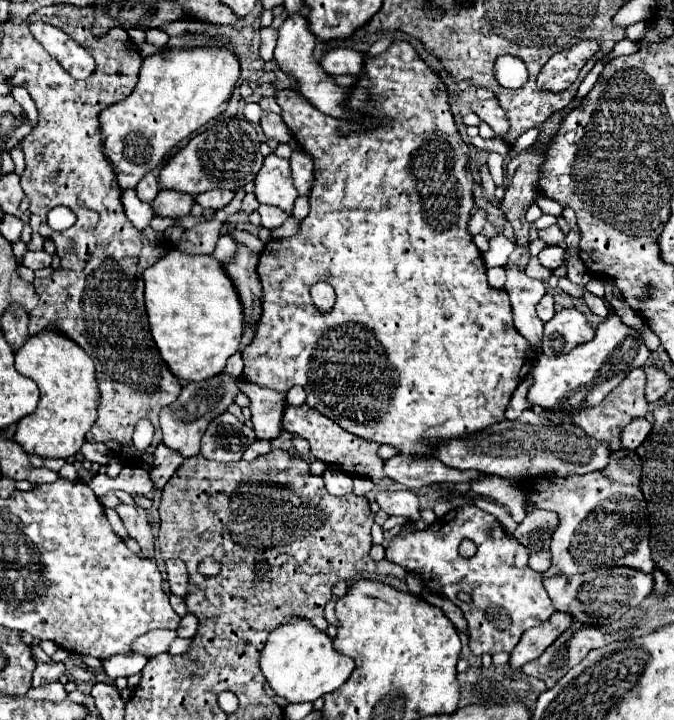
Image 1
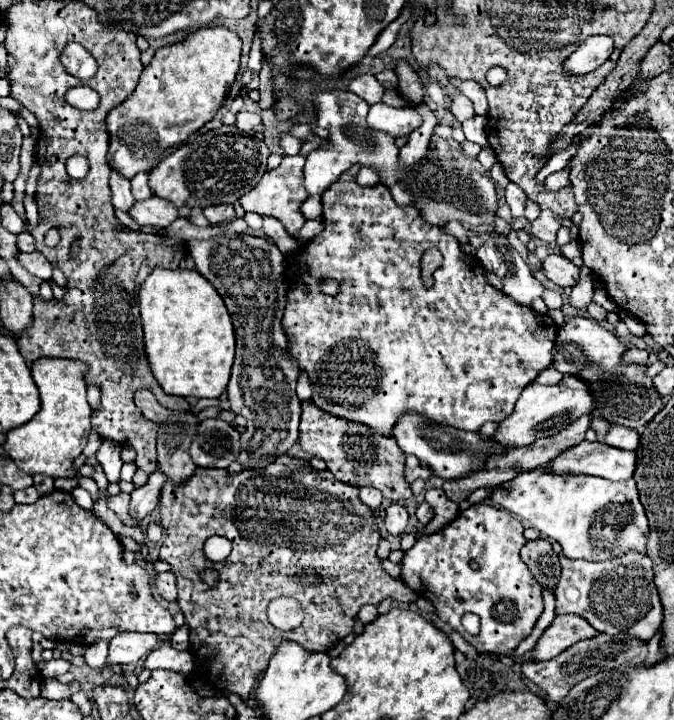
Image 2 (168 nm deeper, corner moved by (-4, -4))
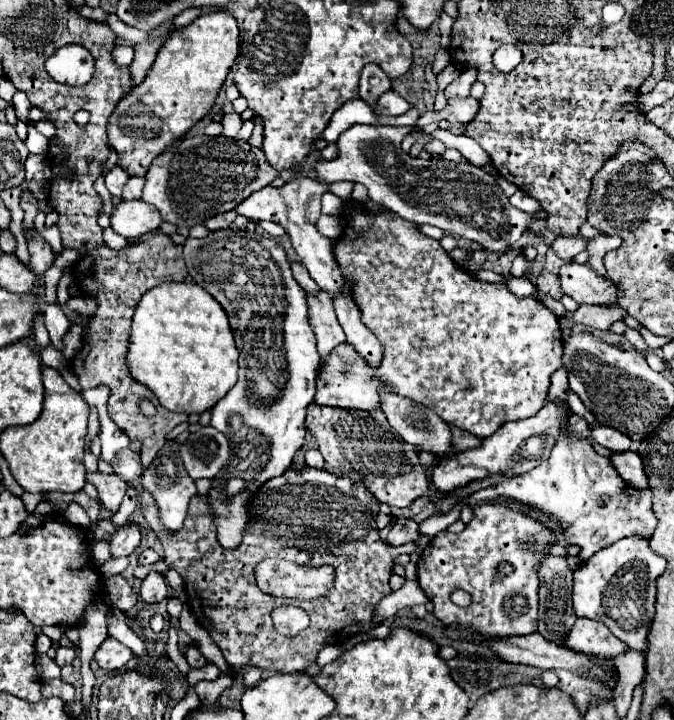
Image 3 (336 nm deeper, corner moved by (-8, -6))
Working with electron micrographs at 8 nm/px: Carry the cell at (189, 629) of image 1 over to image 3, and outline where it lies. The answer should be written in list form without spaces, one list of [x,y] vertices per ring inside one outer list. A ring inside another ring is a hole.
[[[190,645],[188,649],[186,649],[186,653],[184,653],[184,657],[186,657],[186,661],[190,663],[190,667],[194,667],[194,669],[198,669],[198,667],[202,667],[204,663],[206,663],[206,659],[204,659],[204,655],[194,647],[194,645]]]

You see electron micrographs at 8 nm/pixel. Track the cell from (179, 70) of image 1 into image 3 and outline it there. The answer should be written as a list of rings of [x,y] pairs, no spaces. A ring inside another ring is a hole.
[[[226,11],[200,15],[190,25],[172,33],[160,47],[146,79],[134,87],[108,121],[108,143],[118,153],[118,165],[128,175],[144,177],[150,163],[184,137],[214,109],[220,87],[238,59],[240,31]]]

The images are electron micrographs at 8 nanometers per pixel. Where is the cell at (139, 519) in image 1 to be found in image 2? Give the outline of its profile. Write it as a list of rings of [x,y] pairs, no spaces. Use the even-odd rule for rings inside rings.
[[[118,493],[118,495],[110,495],[108,497],[108,509],[112,509],[126,525],[132,525],[132,527],[138,527],[136,521],[128,521],[128,493]]]

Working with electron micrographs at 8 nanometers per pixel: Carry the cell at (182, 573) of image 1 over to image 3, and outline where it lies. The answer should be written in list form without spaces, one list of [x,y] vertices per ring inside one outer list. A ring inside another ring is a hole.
[[[150,571],[142,583],[140,595],[146,603],[160,603],[162,599],[166,599],[168,597],[168,585],[166,585],[166,579],[162,577],[162,573]]]

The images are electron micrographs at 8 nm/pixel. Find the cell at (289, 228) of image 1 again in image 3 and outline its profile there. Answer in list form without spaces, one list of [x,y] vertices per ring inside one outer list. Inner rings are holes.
[[[322,215],[320,219],[318,219],[318,223],[316,223],[316,229],[324,235],[324,237],[328,237],[328,239],[336,239],[336,237],[340,237],[340,233],[342,233],[342,221],[340,221],[340,217],[330,217],[330,215]]]

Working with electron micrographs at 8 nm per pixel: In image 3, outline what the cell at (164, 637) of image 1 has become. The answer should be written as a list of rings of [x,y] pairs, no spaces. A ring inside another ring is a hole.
[[[108,637],[108,639],[100,645],[100,649],[96,651],[94,657],[96,657],[96,661],[98,661],[98,665],[100,665],[102,669],[116,671],[116,669],[122,669],[122,667],[134,657],[134,653],[132,653],[132,649],[124,647],[120,641]]]

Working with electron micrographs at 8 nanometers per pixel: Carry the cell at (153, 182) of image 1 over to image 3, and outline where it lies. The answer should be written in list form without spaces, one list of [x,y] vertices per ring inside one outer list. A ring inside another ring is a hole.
[[[130,177],[130,181],[124,185],[124,193],[122,193],[122,197],[124,197],[126,201],[140,199],[142,189],[144,189],[144,177]]]

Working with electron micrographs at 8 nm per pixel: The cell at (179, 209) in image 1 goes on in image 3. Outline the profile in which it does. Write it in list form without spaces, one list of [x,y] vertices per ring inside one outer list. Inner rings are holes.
[[[120,201],[110,219],[110,227],[124,237],[138,237],[142,233],[158,229],[160,223],[160,211],[144,201]]]

